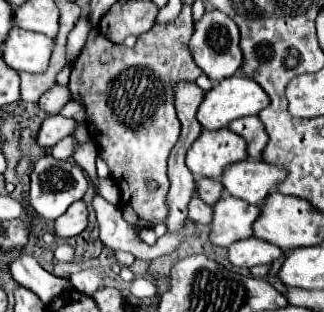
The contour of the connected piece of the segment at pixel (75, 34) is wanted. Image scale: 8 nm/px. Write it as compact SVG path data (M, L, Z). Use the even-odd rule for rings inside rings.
M79 17L79 21L75 23L73 31L69 33L69 41L67 41L67 59L69 59L69 63L71 63L75 57L79 57L79 53L81 53L85 41L87 41L87 35L89 35L91 29L93 29L93 27L91 27L89 17Z

